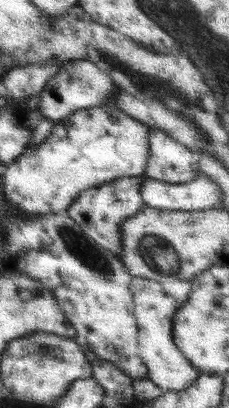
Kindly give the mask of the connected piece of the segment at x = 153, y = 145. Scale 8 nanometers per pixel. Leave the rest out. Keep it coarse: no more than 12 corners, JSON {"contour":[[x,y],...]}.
{"contour":[[149,129],[144,177],[184,183],[200,174],[200,157]]}

